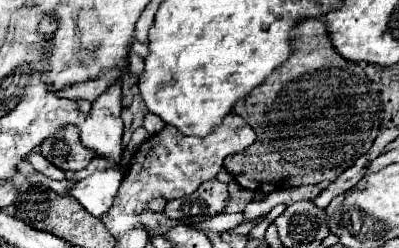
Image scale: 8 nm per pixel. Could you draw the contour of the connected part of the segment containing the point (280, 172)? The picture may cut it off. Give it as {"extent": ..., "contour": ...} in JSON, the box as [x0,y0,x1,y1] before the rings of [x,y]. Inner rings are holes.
{"extent":[224,19,382,195],"contour":[[[322,19],[300,21],[292,31],[292,39],[298,39],[294,53],[256,89],[252,89],[252,93],[236,101],[232,109],[236,115],[252,125],[258,137],[248,149],[226,157],[224,169],[232,173],[232,177],[244,189],[262,195],[278,189],[328,181],[332,175],[348,169],[360,155],[368,153],[378,135],[378,129],[382,127],[382,101],[378,93],[372,93],[372,81],[366,77],[364,69],[358,63],[346,61],[334,51],[328,41],[326,23]]]}

